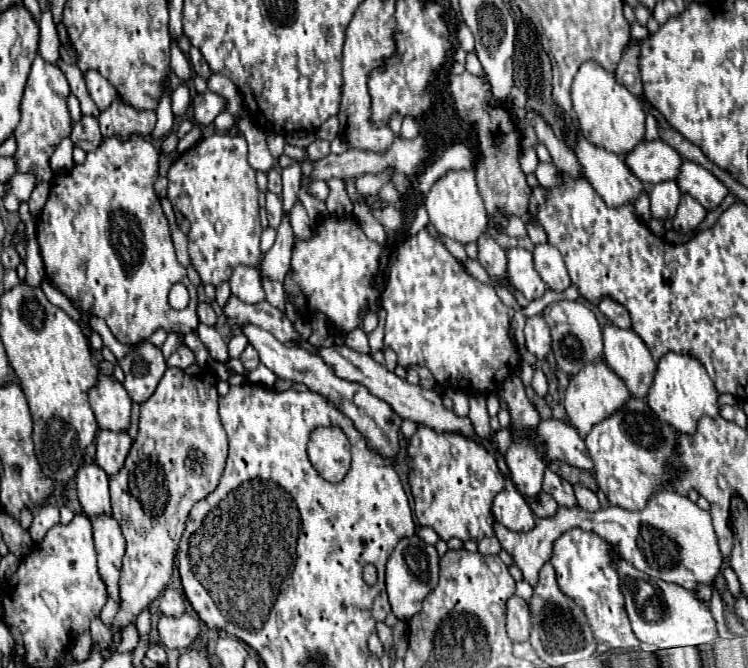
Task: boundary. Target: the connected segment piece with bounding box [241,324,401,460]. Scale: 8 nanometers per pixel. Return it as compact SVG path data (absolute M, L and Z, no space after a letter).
M243 324L241 326L243 334L249 338L249 344L259 352L261 362L275 372L277 378L283 380L291 380L291 382L301 382L305 384L309 390L325 396L331 404L335 404L341 412L345 412L345 416L349 416L353 420L353 424L357 426L357 430L369 440L369 446L377 452L381 452L387 458L395 458L397 450L399 450L399 428L401 428L401 418L389 408L389 404L385 404L383 400L379 400L377 396L369 394L365 386L355 384L355 382L347 382L341 380L337 376L333 376L333 370L315 354L305 352L305 348L297 348L293 344L293 348L289 348L287 344L281 344L271 332L265 332L263 328L257 328L253 324Z

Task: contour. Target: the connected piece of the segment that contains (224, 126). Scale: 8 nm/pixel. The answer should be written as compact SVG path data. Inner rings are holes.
M221 112L217 118L215 118L215 126L217 126L217 130L219 132L227 132L227 130L231 130L233 126L237 124L237 118L231 114L231 112Z

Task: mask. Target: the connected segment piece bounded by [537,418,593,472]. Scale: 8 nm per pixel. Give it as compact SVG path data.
M553 418L543 420L537 428L537 440L545 442L543 452L547 454L547 460L561 460L579 470L593 472L593 462L587 454L585 442L573 426Z

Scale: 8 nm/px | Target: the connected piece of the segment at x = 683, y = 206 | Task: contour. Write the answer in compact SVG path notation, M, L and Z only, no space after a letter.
M683 194L681 196L681 202L679 202L679 208L677 208L677 214L673 218L673 228L677 232L691 232L695 230L703 218L705 218L707 210L701 208L701 204L697 204L697 200L693 200L693 196L689 194Z

